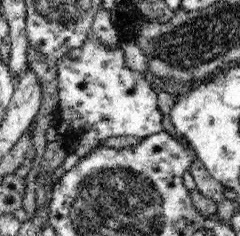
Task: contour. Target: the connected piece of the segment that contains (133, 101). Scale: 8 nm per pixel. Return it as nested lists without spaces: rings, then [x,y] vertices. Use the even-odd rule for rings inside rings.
[[[91,33],[81,48],[68,52],[64,58],[56,59],[55,64],[57,64],[59,105],[55,111],[53,123],[69,122],[70,128],[64,138],[67,157],[62,165],[51,172],[53,184],[58,182],[66,171],[74,168],[80,158],[100,147],[101,140],[115,136],[134,136],[143,139],[163,131],[163,114],[157,105],[158,93],[148,84],[142,72],[130,70],[125,65],[120,46],[116,49],[108,49],[98,41],[98,37]]]

